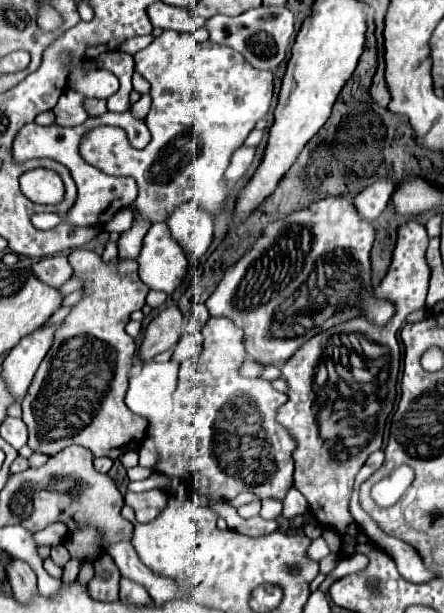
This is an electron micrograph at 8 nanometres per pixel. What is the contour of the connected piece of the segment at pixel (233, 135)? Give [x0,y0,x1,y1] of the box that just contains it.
[80,31,272,223]

